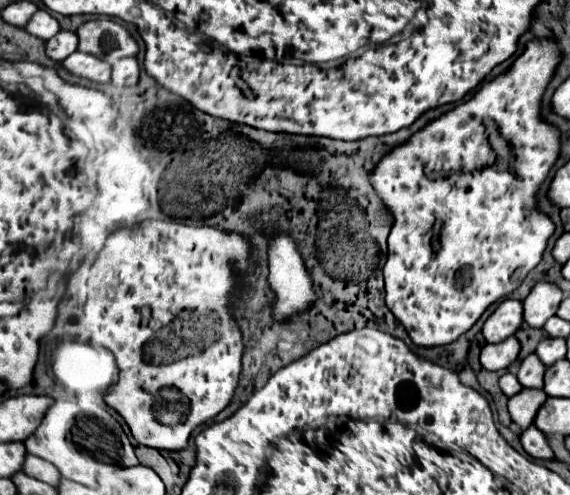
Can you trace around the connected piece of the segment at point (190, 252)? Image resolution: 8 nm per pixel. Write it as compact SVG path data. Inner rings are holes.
M142 221L110 233L98 254L94 257L89 253L80 265L79 269L86 269L86 282L88 280L88 301L84 311L98 321L98 335L94 335L94 339L98 345L114 353L120 369L118 383L108 387L102 397L106 405L122 415L140 445L180 451L188 445L188 437L198 425L214 419L230 403L238 385L238 375L242 369L240 359L244 351L240 329L228 313L232 305L232 291L236 291L236 275L230 269L230 259L234 261L236 269L248 271L252 269L252 263L248 263L250 257L250 243L238 233L226 233L214 227L188 227L172 221ZM182 311L196 311L200 317L212 319L212 331L218 335L218 339L198 355L190 355L171 364L146 363L142 359L144 343L154 335L154 331L172 323Z

